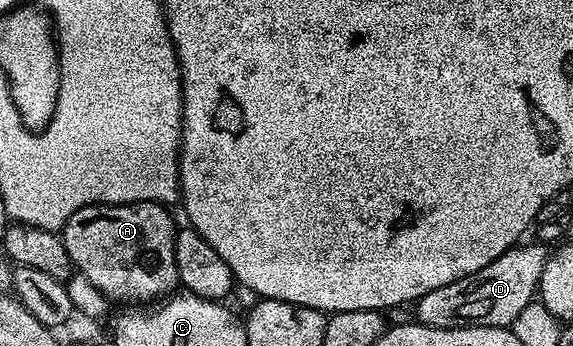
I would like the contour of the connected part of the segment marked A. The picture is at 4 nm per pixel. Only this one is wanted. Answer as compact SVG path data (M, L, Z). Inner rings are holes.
M141 200L139 204L86 204L68 218L61 230L64 250L68 250L68 258L76 271L84 274L84 278L105 294L107 300L119 300L122 306L146 306L161 301L179 287L174 249L176 223L170 212L167 205L158 204L155 200Z

